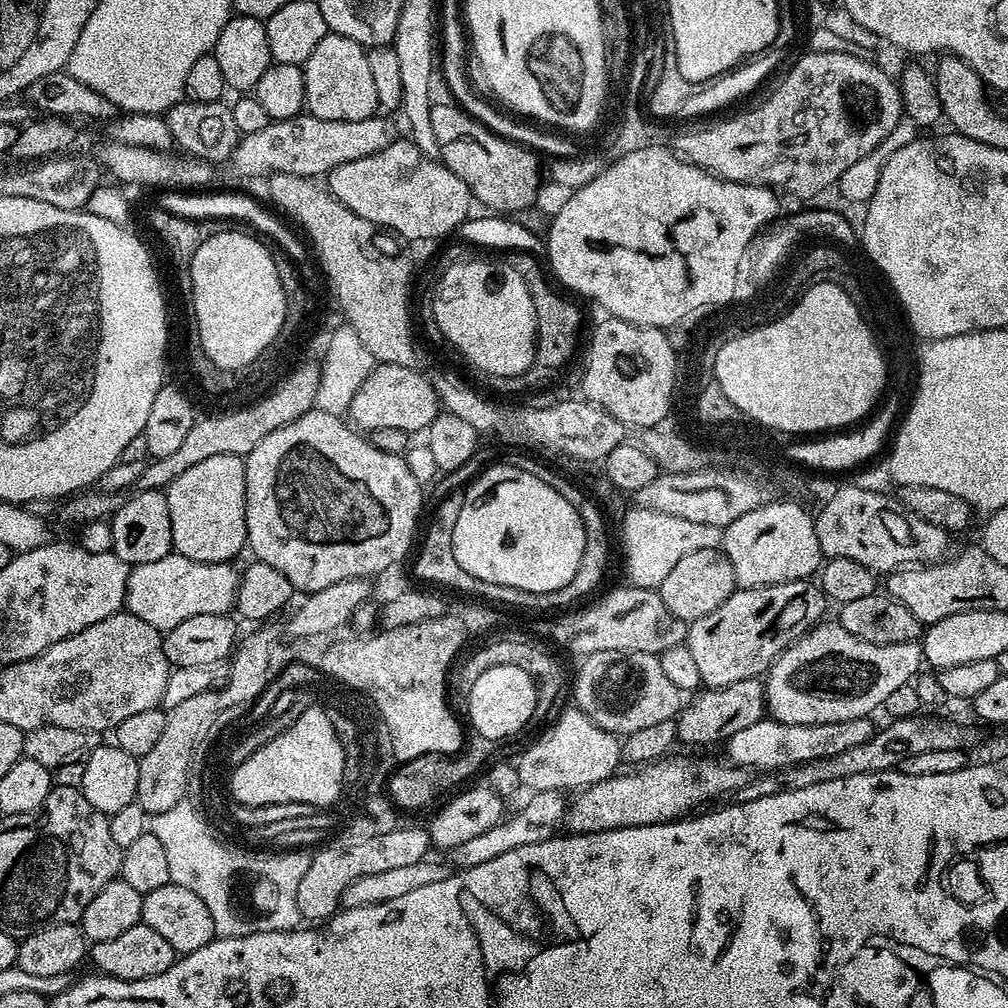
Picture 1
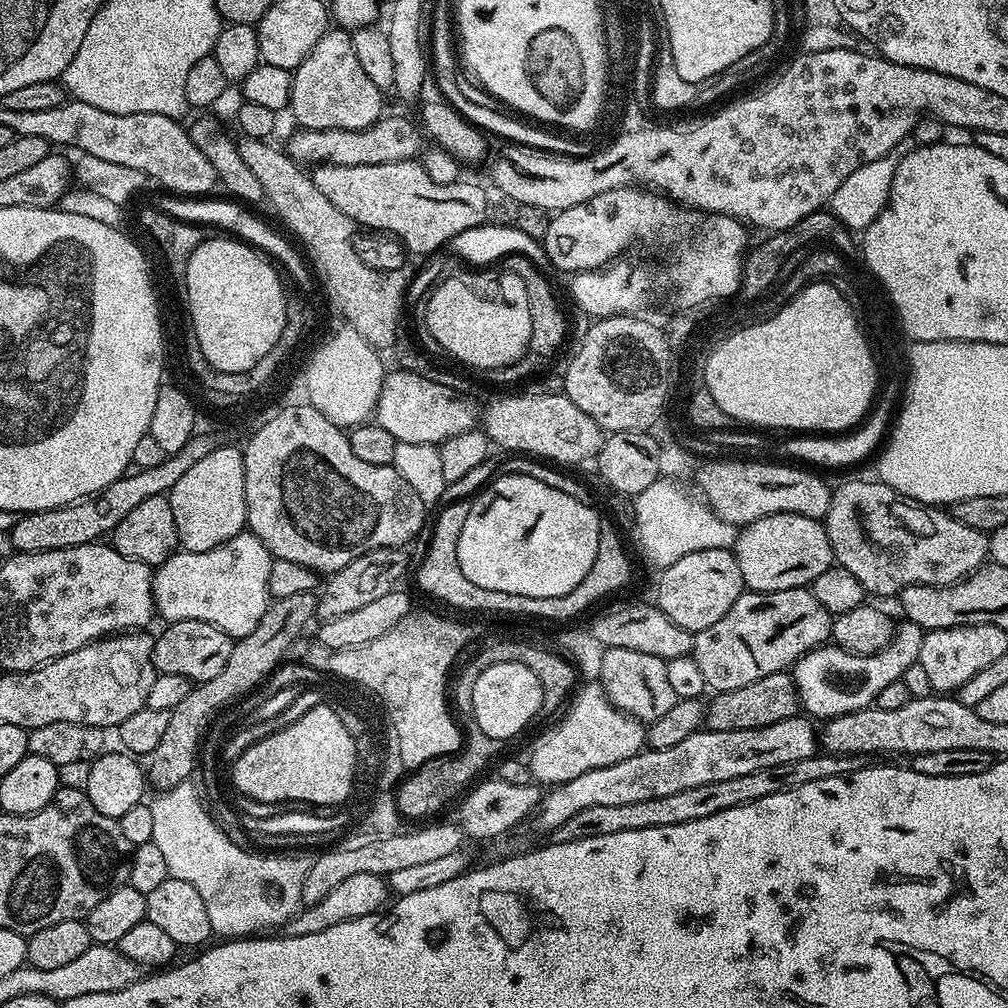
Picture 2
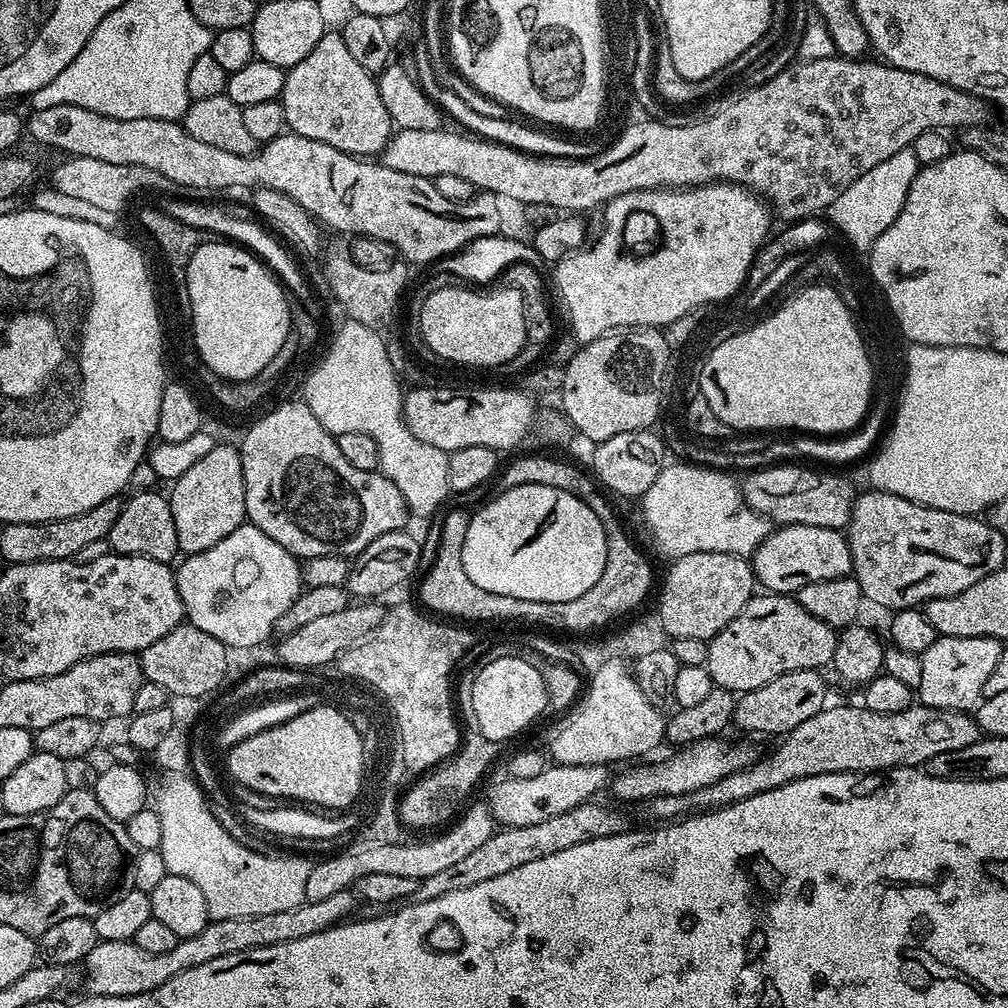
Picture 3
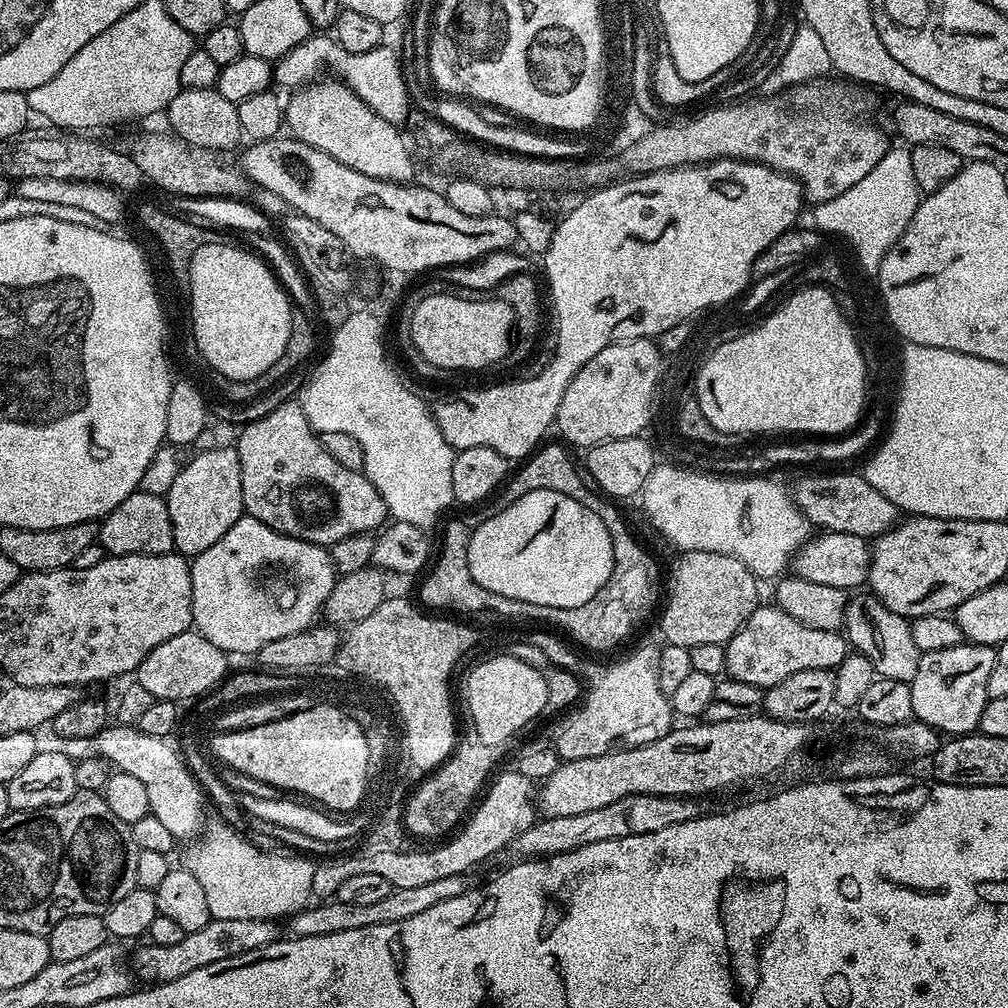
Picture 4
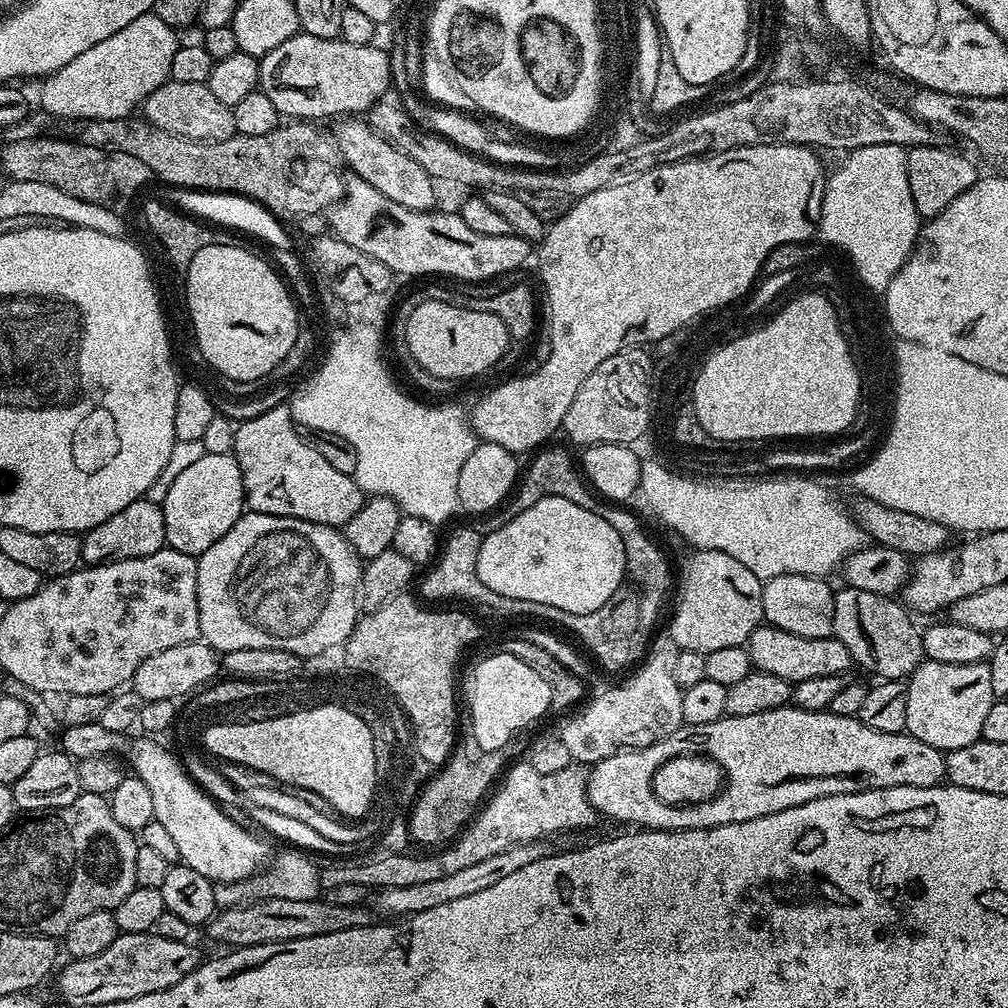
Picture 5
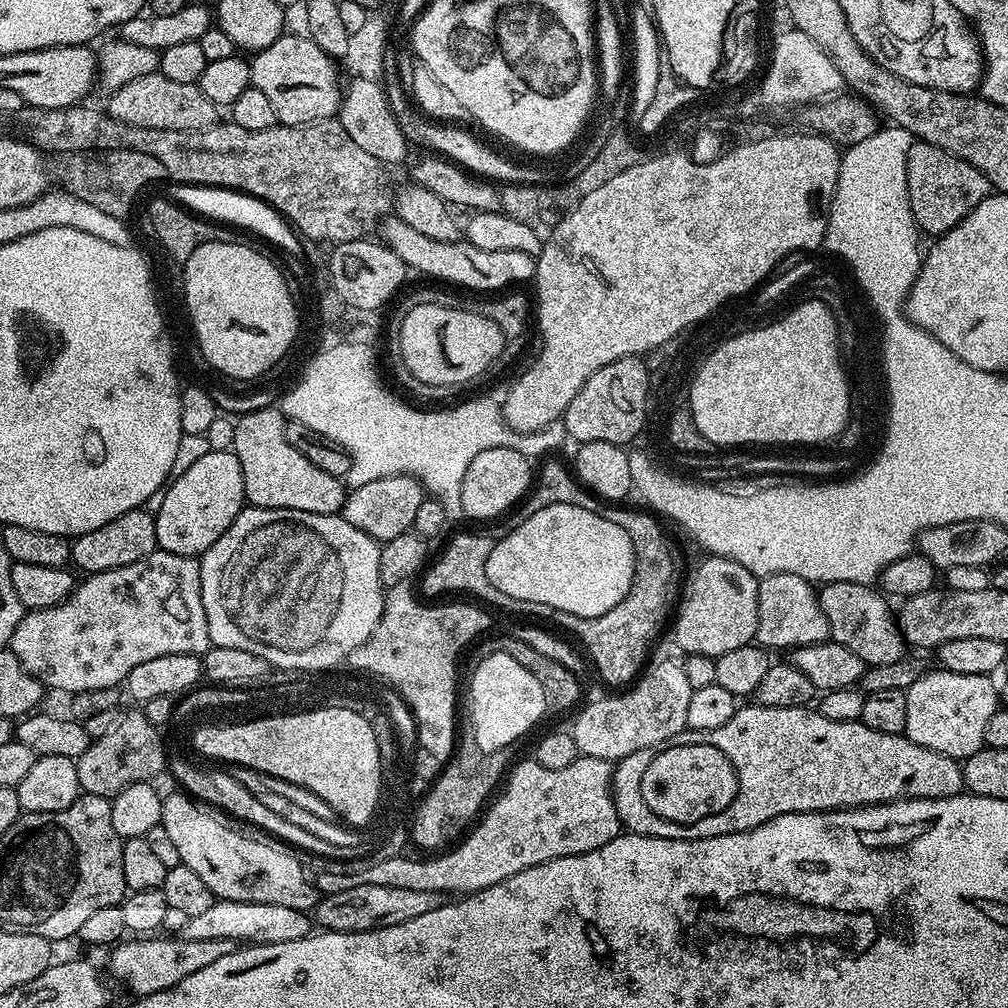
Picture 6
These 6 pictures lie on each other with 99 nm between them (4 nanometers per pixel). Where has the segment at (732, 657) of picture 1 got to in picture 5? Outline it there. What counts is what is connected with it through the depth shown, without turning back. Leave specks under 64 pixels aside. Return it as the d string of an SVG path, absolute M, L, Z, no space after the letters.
M761 626L750 634L746 647L755 671L786 678L793 686L806 678L826 678L830 674L843 676L849 671L847 668L852 668L854 664L850 651L834 635L826 638L802 638L786 630Z

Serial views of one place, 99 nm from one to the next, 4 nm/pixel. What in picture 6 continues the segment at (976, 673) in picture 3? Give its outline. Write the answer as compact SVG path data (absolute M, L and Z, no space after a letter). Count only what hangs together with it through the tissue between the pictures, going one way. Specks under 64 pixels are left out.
M925 671L906 689L903 735L918 746L926 746L926 750L938 750L938 754L963 762L985 747L986 721L998 707L998 684L992 676L935 671Z

